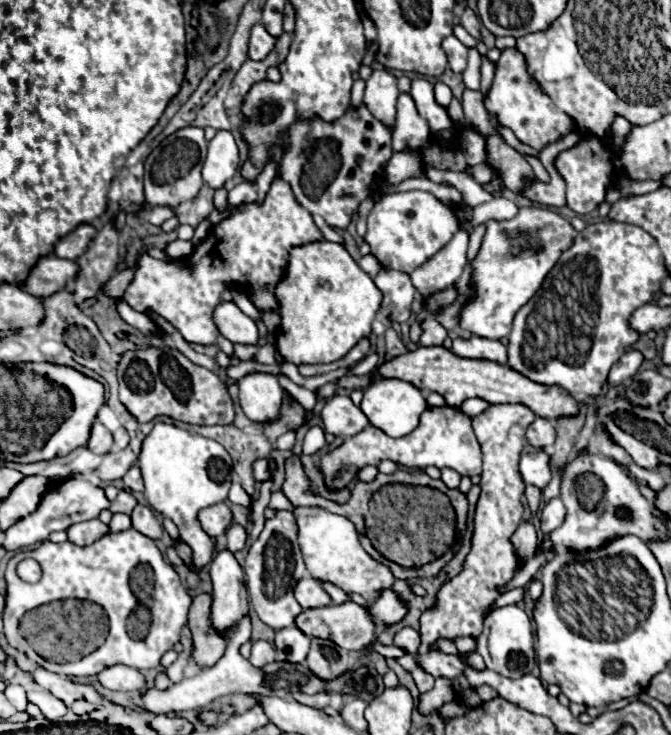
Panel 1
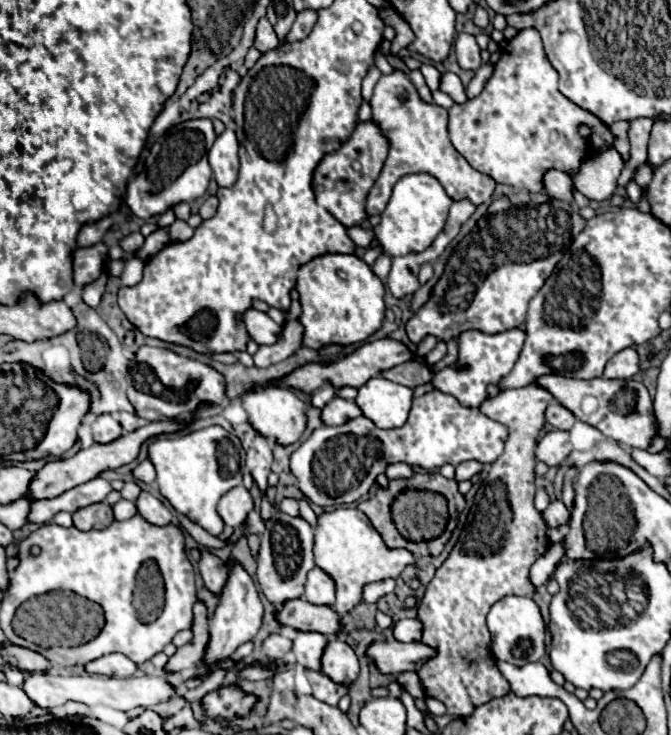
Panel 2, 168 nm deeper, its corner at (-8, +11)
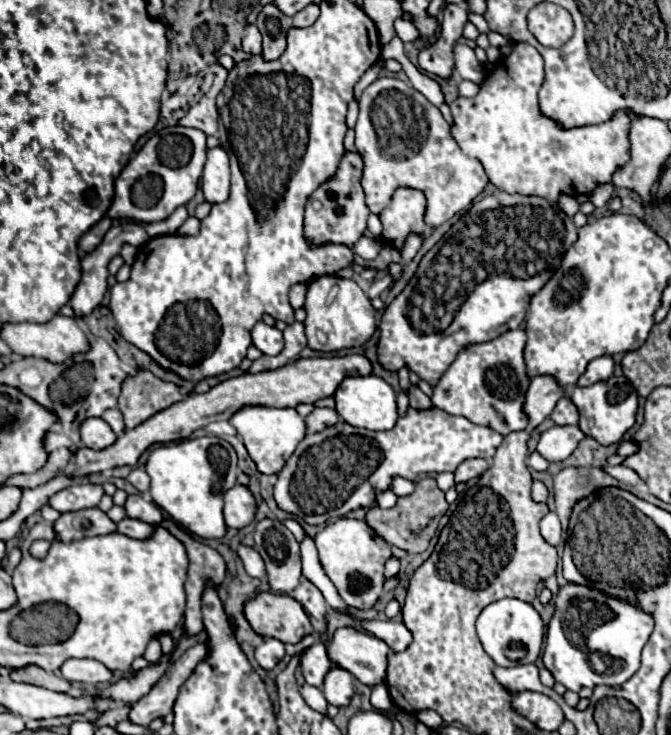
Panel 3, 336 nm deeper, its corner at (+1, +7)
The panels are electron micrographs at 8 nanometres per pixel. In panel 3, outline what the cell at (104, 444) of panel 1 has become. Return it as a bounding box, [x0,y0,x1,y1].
[80,419,116,449]

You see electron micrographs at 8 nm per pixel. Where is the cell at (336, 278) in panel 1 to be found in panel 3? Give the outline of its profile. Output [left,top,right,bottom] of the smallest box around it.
[306,275,376,351]

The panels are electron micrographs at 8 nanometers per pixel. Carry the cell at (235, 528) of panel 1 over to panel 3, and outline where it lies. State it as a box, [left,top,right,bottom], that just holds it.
[238,545,266,579]

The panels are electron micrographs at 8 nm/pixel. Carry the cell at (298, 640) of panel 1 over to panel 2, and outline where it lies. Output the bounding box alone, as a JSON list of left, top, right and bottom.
[293,631,327,671]

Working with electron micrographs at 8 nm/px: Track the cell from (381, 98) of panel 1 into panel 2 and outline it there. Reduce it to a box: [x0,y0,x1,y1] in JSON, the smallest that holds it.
[367,71,495,215]

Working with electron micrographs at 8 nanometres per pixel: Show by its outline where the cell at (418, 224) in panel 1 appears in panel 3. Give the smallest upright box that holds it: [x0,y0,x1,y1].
[378,187,426,251]

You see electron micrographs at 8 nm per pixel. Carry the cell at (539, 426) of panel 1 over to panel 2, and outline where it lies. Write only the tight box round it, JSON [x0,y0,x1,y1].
[547,401,577,429]

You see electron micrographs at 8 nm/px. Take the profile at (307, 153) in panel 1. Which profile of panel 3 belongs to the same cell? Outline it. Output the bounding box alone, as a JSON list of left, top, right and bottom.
[304,151,370,247]

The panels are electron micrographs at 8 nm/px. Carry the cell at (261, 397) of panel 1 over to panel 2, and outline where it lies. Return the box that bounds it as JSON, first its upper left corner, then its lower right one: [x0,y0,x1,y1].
[243,387,307,445]

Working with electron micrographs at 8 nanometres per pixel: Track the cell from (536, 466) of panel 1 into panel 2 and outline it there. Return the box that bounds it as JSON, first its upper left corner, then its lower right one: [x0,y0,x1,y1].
[537,431,573,465]

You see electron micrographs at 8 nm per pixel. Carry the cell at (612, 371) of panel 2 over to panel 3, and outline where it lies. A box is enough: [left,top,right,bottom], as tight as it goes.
[578,357,614,385]

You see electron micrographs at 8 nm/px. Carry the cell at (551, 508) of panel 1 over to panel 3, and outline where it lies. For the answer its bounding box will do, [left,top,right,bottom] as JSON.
[540,511,562,545]

